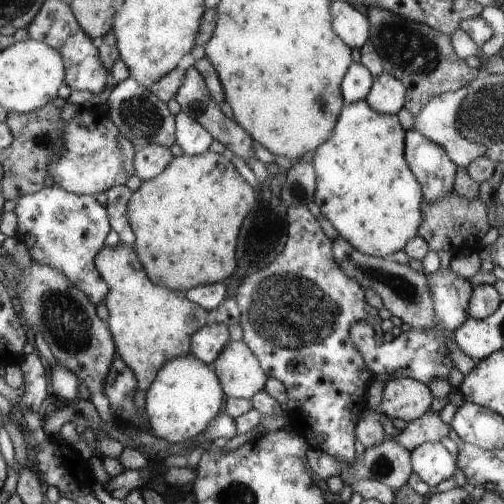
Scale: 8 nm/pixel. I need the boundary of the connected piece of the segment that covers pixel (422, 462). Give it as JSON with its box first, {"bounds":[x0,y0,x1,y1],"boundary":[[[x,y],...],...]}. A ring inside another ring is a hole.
{"bounds":[411,441,456,488],"boundary":[[[440,441],[427,442],[411,450],[413,472],[431,488],[456,472],[456,461]]]}

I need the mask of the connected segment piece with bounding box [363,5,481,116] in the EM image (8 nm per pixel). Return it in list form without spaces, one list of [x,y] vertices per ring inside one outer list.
[[[376,5],[363,10],[371,24],[369,41],[380,55],[382,70],[395,75],[407,87],[405,107],[413,116],[435,96],[456,92],[481,73],[481,69],[469,67],[464,59],[458,57],[449,40],[450,36],[429,24],[401,17]]]

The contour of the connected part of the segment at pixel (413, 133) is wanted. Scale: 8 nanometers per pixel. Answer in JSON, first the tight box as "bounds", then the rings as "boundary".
{"bounds":[406,129,458,203],"boundary":[[[414,129],[407,132],[406,145],[407,162],[423,189],[423,200],[433,203],[452,193],[458,166],[445,148]]]}

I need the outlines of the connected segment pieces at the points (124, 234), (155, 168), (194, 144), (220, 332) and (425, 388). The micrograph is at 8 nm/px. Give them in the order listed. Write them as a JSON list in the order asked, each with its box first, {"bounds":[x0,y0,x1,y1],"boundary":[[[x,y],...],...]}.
[{"bounds":[106,185,135,246],"boundary":[[[126,185],[115,186],[106,192],[111,229],[118,232],[121,242],[128,246],[135,243],[135,234],[127,217],[127,206],[132,193]]]},{"bounds":[136,143,174,181],"boundary":[[[148,143],[136,151],[136,174],[142,181],[152,180],[163,173],[174,160],[170,147]]]},{"bounds":[175,111,214,155],"boundary":[[[182,111],[175,116],[175,135],[176,143],[189,155],[207,152],[214,140],[200,122]]]},{"bounds":[190,322,230,367],"boundary":[[[217,322],[204,325],[191,338],[190,354],[195,355],[196,358],[212,367],[230,340],[229,328],[224,323]]]},{"bounds":[379,378,435,422],"boundary":[[[413,378],[391,379],[383,388],[383,397],[379,404],[380,410],[389,418],[400,418],[404,422],[418,420],[424,413],[428,413],[430,404],[435,396],[430,392],[431,387]]]}]

